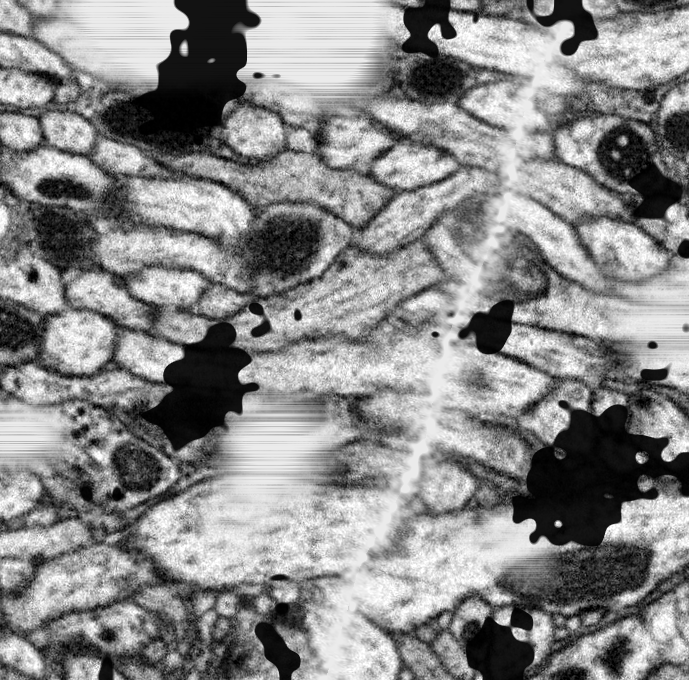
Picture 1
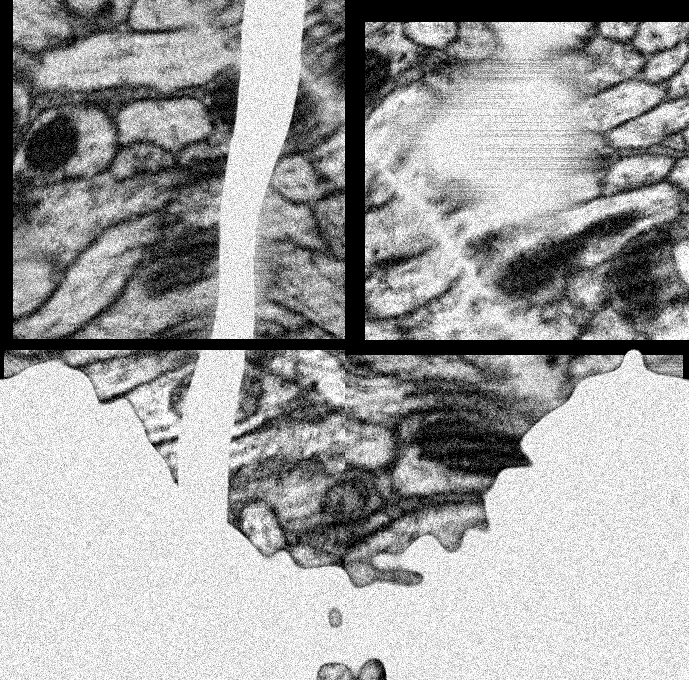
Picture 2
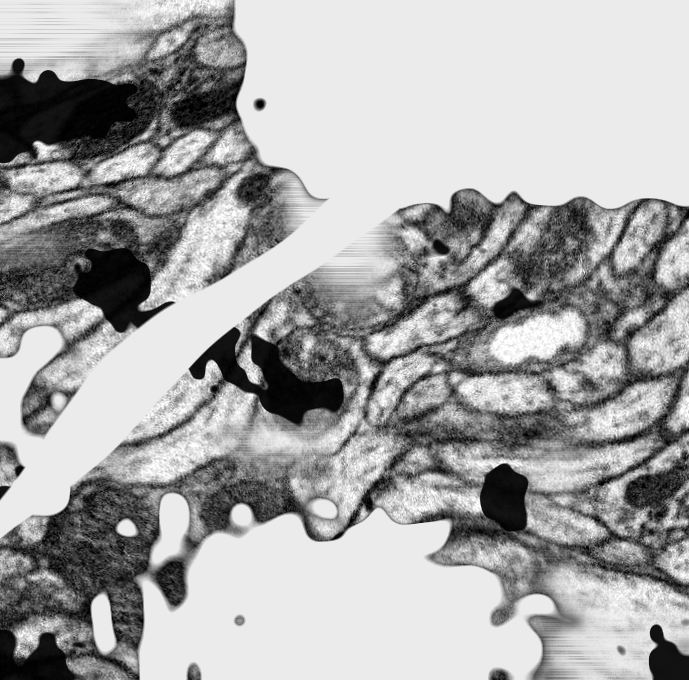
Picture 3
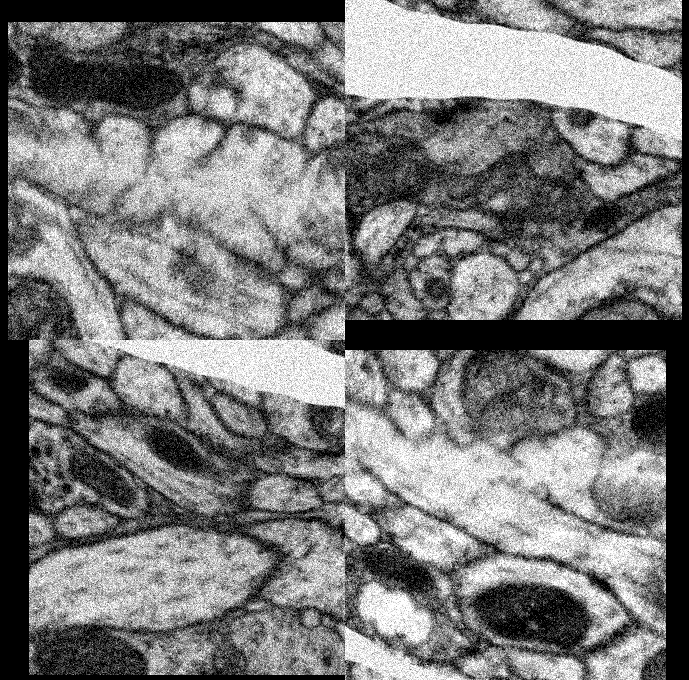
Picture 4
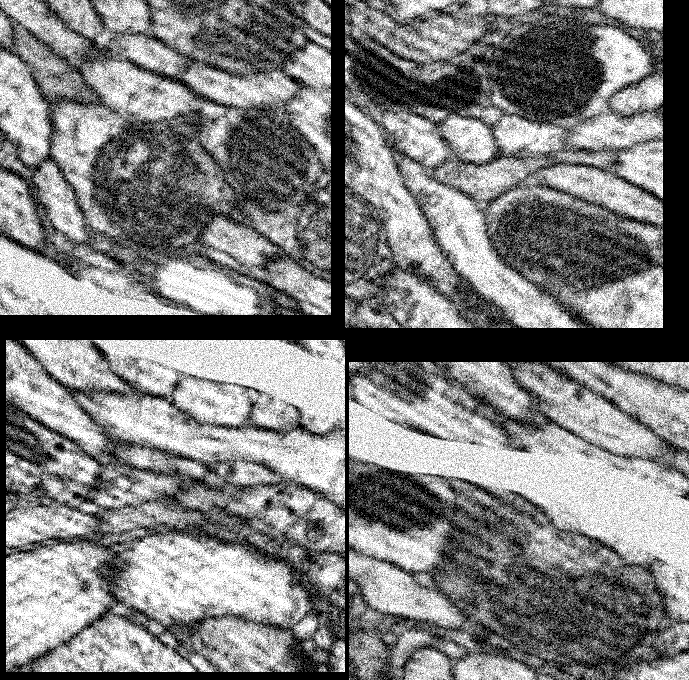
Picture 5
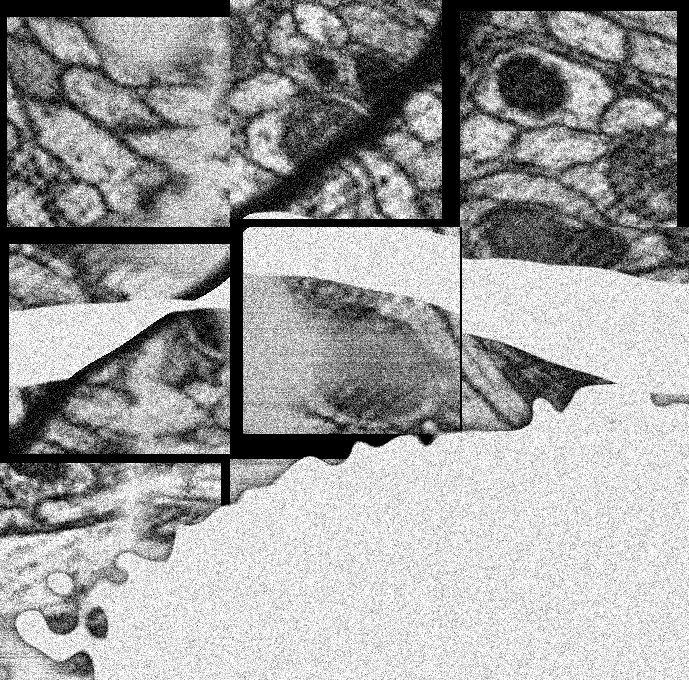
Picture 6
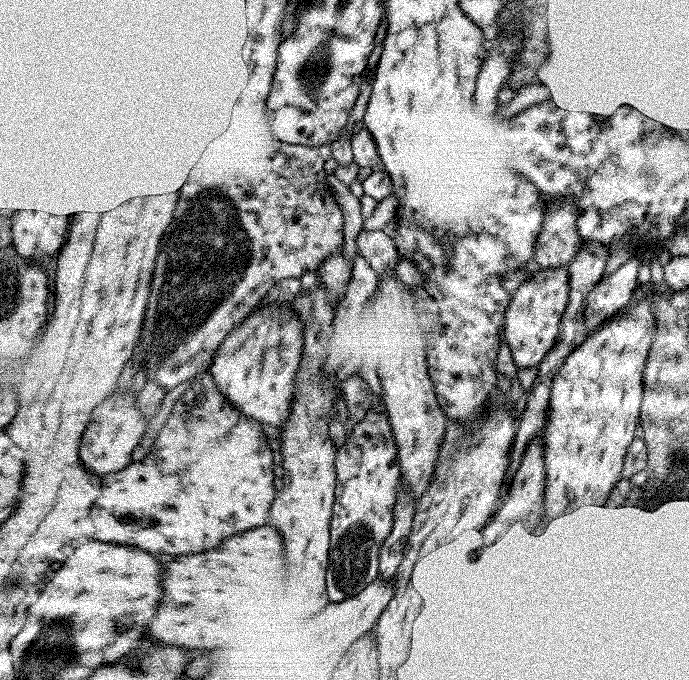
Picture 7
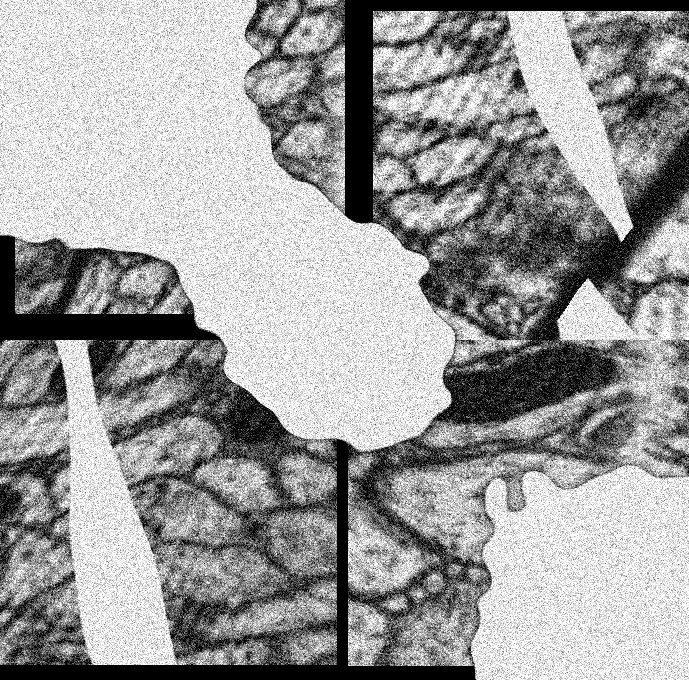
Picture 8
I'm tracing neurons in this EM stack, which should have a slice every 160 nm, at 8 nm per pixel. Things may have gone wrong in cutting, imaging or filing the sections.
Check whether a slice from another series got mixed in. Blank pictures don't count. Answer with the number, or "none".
7

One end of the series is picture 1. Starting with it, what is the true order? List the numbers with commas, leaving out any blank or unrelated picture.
1, 2, 8, 4, 6, 3, 5

